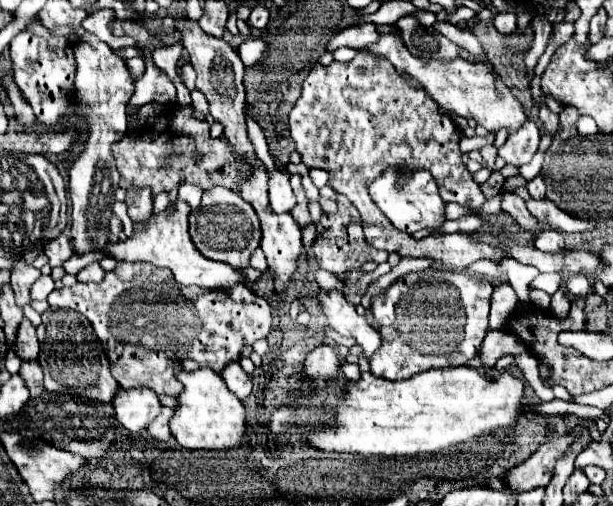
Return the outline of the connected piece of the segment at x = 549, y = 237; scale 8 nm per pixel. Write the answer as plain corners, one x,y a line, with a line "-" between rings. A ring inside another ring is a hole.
546,228
546,230
538,232
538,236
534,240
534,246
544,250
544,252
558,252
558,250
564,248
564,236
558,230

